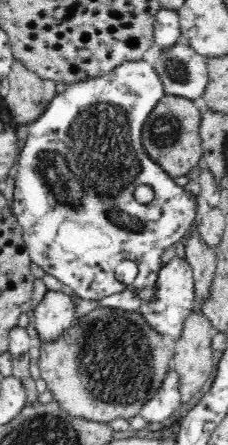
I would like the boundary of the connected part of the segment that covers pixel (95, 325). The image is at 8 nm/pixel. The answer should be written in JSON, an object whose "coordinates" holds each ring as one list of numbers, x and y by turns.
{"coordinates":[[98,306,89,313,74,318,58,337,42,340,39,347,37,365,41,377,52,393,52,400,68,416,107,423,124,417,130,419,140,413,140,409,150,401,162,387,167,367,172,361,171,353,162,342,162,336,146,321,140,311,131,312,112,307]]}

